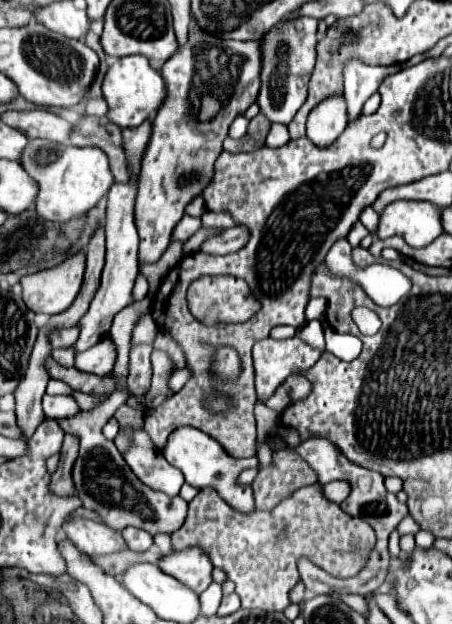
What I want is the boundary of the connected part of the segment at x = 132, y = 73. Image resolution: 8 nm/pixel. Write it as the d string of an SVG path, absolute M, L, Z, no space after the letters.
M129 55L129 57L117 59L109 67L109 71L107 71L105 79L103 79L103 97L105 97L107 105L109 105L107 119L111 123L115 123L121 129L137 127L145 119L153 117L153 113L163 103L163 99L165 99L165 83L163 83L163 77L149 65L147 57Z

